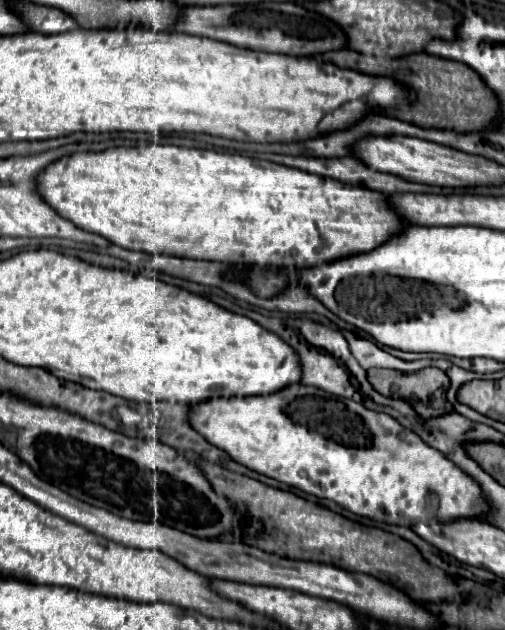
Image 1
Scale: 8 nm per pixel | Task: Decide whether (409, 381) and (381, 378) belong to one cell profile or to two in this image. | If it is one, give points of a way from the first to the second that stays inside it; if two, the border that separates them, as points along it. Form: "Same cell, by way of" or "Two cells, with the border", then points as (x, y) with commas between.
Same cell, by way of (395, 378)

